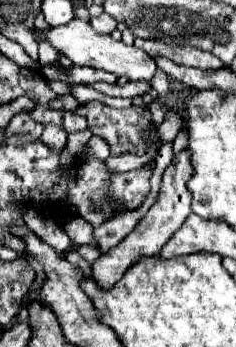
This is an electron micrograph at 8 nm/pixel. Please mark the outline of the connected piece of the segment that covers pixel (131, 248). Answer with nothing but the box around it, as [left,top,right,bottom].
[91,151,193,287]

